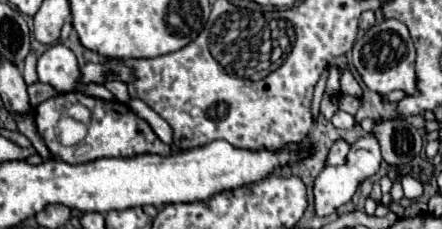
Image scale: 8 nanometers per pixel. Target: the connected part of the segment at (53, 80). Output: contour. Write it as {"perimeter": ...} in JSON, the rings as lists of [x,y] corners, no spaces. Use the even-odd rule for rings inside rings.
{"perimeter":[[[52,45],[38,57],[38,77],[42,83],[52,85],[60,93],[82,91],[86,95],[112,101],[114,95],[102,85],[84,85],[80,83],[82,73],[76,61],[76,55],[64,45]],[[78,79],[78,81],[76,81]]]}

